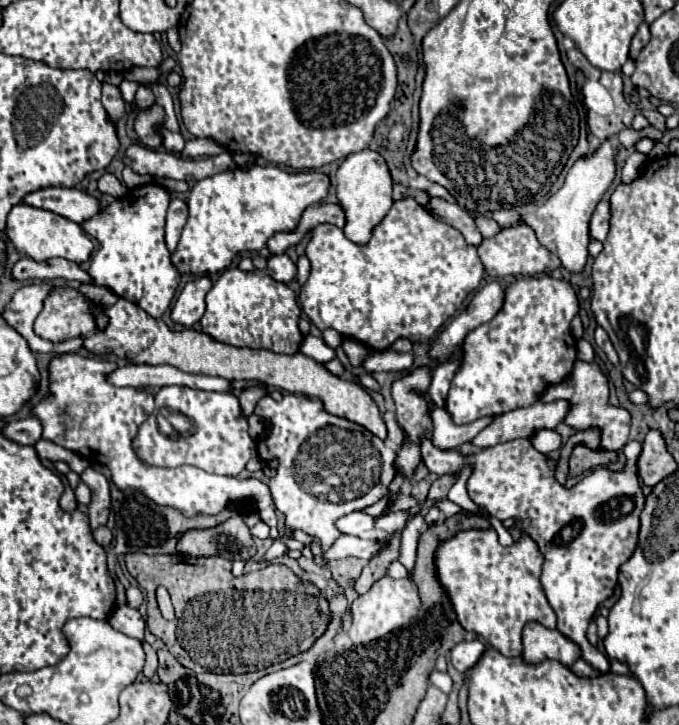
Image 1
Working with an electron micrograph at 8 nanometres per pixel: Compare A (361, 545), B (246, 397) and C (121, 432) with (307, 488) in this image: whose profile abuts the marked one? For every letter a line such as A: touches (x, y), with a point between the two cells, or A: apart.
A: touches (333, 544)
B: touches (258, 402)
C: touches (272, 497)

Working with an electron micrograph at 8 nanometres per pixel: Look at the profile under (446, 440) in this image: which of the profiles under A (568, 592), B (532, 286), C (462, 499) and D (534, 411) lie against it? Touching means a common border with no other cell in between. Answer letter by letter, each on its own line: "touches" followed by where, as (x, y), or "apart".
A: touches (438, 447)
B: touches (467, 422)
C: apart
D: touches (484, 428)

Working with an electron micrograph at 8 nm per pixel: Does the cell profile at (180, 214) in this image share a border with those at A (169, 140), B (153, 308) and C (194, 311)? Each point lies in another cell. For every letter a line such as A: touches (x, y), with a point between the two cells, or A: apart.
A: apart
B: touches (165, 225)
C: apart

